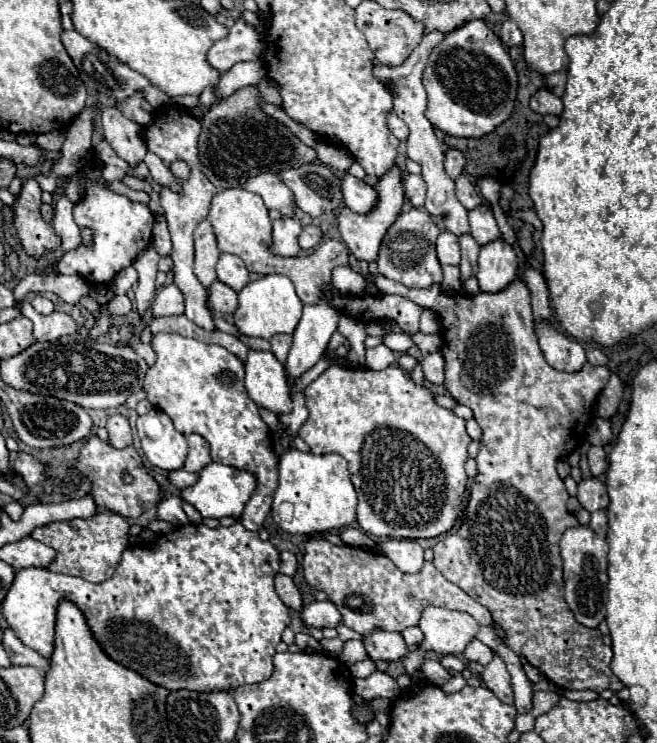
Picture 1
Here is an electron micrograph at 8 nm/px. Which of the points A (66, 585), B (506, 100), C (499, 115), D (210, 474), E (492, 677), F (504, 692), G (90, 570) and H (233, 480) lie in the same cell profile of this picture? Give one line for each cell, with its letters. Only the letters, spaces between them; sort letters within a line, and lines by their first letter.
A
B C
D H
E F
G

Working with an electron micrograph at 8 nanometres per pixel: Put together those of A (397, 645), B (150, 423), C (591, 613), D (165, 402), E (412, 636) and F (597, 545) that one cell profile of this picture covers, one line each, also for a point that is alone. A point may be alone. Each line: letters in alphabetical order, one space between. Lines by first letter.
A
B
C F
D
E

